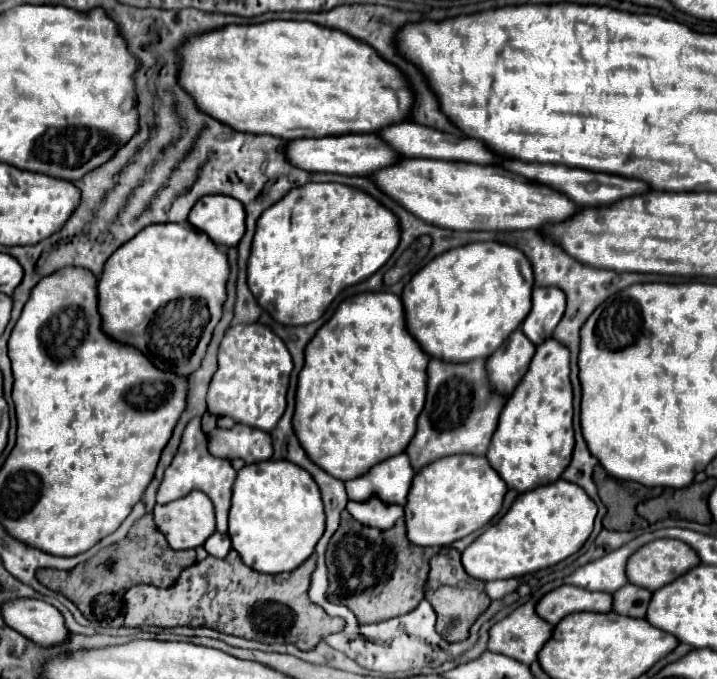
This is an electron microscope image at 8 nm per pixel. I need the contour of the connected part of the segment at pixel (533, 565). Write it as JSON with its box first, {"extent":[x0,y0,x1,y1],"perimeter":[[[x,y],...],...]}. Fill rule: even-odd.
{"extent":[462,479,596,581],"perimeter":[[[558,479],[518,495],[506,515],[462,551],[462,565],[468,575],[482,581],[522,577],[540,571],[576,553],[592,533],[594,517],[596,503],[584,489]]]}

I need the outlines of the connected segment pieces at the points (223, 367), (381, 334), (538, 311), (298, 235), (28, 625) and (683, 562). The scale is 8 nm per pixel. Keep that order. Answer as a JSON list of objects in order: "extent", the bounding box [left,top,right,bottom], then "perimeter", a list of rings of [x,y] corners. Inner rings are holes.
[{"extent":[208,323,292,431],"perimeter":[[[262,323],[228,327],[218,351],[218,371],[208,389],[208,411],[218,417],[228,415],[236,423],[272,431],[286,409],[290,373],[292,357],[284,341],[268,327]]]},{"extent":[294,291,430,481],"perimeter":[[[388,291],[366,292],[360,293],[354,297],[350,297],[340,303],[340,307],[336,309],[336,313],[330,317],[330,321],[326,321],[314,335],[314,339],[306,345],[306,357],[304,357],[304,367],[300,371],[298,377],[298,389],[296,389],[296,413],[294,413],[294,433],[302,445],[302,449],[308,453],[308,459],[316,465],[320,465],[320,469],[324,469],[328,475],[340,479],[340,481],[348,481],[348,479],[356,479],[362,473],[366,473],[372,465],[394,457],[398,453],[402,453],[408,443],[410,437],[416,431],[416,419],[424,407],[424,399],[426,399],[426,369],[428,369],[428,361],[430,357],[420,349],[420,345],[416,343],[414,337],[410,337],[410,333],[406,331],[406,321],[404,321],[404,309],[402,309],[402,300],[398,295]]]},{"extent":[522,287,566,345],"perimeter":[[[536,287],[532,291],[532,309],[522,323],[524,335],[540,345],[544,339],[552,337],[558,321],[564,315],[566,297],[558,287]]]},{"extent":[248,183,398,325],"perimeter":[[[310,183],[292,189],[284,201],[278,201],[260,217],[248,257],[248,287],[258,305],[274,313],[274,321],[282,325],[308,325],[322,317],[342,289],[376,273],[394,253],[398,241],[398,219],[370,195],[340,183]]]},{"extent":[2,597,68,647],"perimeter":[[[28,597],[10,599],[2,605],[2,617],[8,627],[44,647],[60,645],[68,639],[68,629],[64,627],[60,611],[46,601]]]},{"extent":[626,539,700,591],"perimeter":[[[656,539],[632,553],[626,565],[626,577],[628,583],[656,591],[696,567],[696,563],[700,563],[698,555],[684,541]]]}]

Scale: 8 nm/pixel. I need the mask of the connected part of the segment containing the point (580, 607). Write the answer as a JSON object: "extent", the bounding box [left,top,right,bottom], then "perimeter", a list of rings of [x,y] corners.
{"extent":[536,585,612,625],"perimeter":[[[562,585],[546,593],[536,605],[536,613],[540,613],[540,617],[544,617],[550,625],[556,625],[562,617],[576,613],[576,611],[608,613],[612,611],[612,595],[590,593],[574,585]]]}

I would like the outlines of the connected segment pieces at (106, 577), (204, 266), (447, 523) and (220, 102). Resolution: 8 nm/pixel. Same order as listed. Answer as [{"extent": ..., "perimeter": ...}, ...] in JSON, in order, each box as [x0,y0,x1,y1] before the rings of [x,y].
[{"extent":[38,513,196,627],"perimeter":[[[146,513],[132,525],[130,533],[122,541],[100,549],[90,561],[74,567],[72,571],[40,569],[38,581],[70,599],[88,621],[102,627],[120,627],[124,619],[124,593],[128,587],[140,583],[154,587],[170,587],[178,579],[180,571],[190,567],[192,563],[196,563],[196,553],[190,549],[174,551],[168,545],[166,537],[154,525],[152,515]]]},{"extent":[98,223,226,377],"perimeter":[[[190,223],[148,225],[136,237],[118,247],[104,265],[104,273],[98,283],[98,313],[102,317],[102,331],[110,339],[124,345],[132,345],[138,351],[142,351],[158,369],[190,377],[200,367],[212,331],[222,317],[222,305],[226,299],[226,279],[226,255],[216,249],[216,245],[206,233],[196,231]]]},{"extent":[404,455,506,547],"perimeter":[[[448,455],[420,469],[408,493],[404,507],[408,541],[420,547],[444,547],[484,527],[502,507],[506,483],[488,465],[486,457]]]},{"extent":[176,21,412,141],"perimeter":[[[306,21],[226,25],[200,37],[188,37],[188,41],[180,43],[176,53],[178,83],[194,99],[196,107],[242,133],[268,133],[284,137],[286,141],[344,133],[376,133],[386,125],[406,121],[412,107],[412,91],[394,65],[346,33]]]}]

